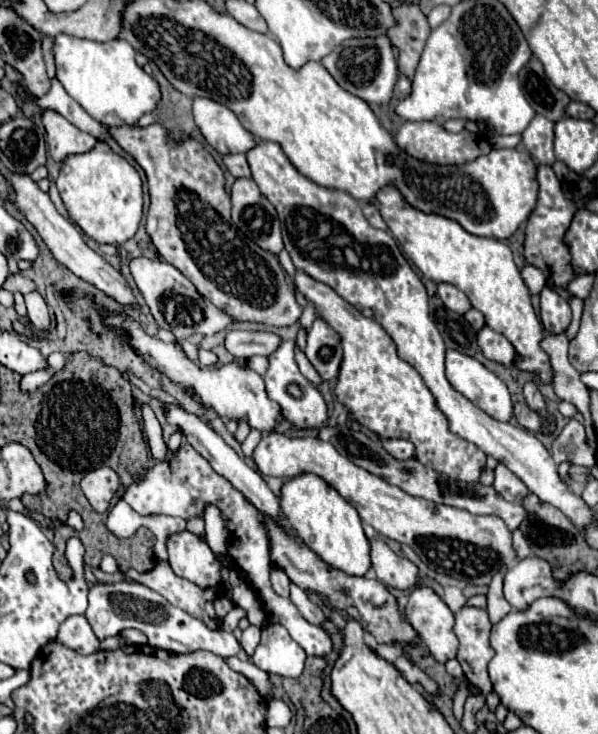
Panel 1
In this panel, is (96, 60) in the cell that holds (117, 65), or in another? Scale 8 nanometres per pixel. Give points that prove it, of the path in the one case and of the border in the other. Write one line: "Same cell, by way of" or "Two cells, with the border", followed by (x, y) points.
Same cell, by way of (106, 63)

